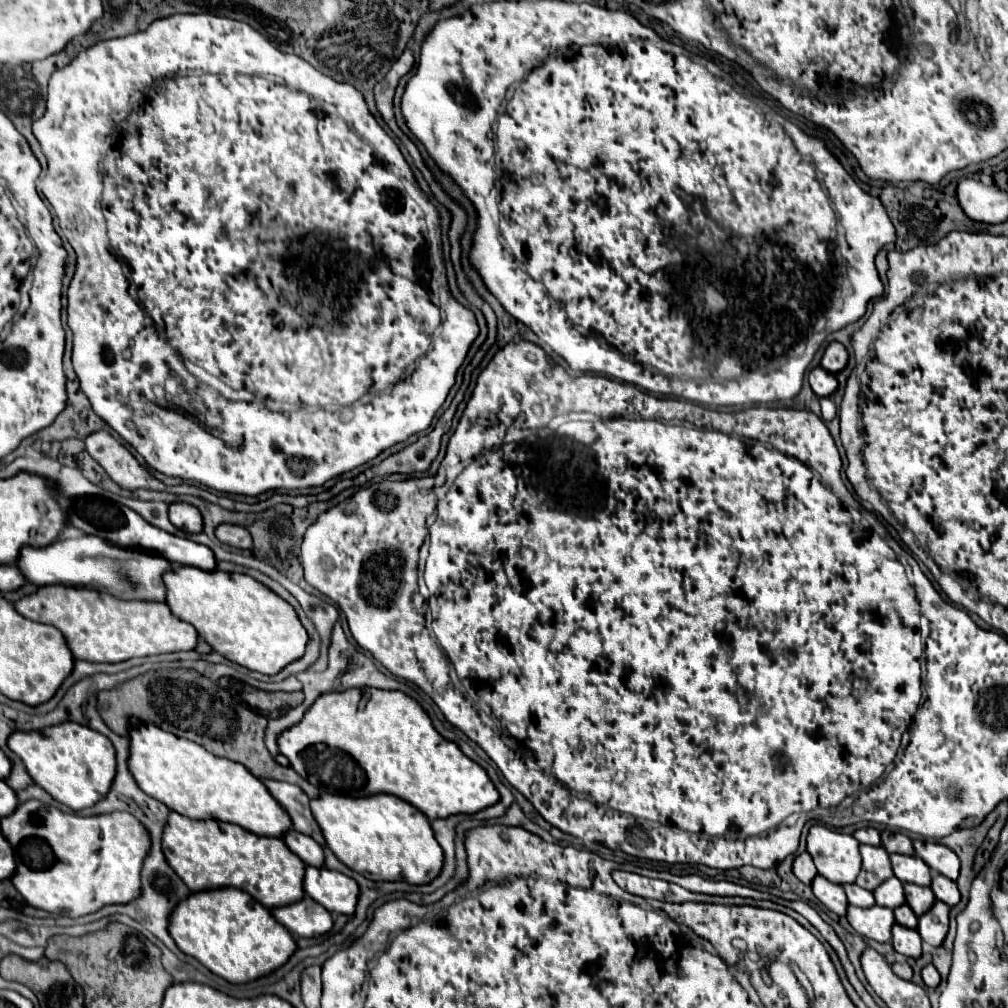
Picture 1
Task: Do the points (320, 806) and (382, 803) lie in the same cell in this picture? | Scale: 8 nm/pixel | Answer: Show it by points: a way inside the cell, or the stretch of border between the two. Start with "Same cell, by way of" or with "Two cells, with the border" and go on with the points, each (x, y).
Same cell, by way of (351, 805)

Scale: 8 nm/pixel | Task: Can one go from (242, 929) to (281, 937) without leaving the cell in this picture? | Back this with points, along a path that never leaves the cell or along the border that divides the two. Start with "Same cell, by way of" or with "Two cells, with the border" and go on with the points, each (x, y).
Same cell, by way of (262, 939)

